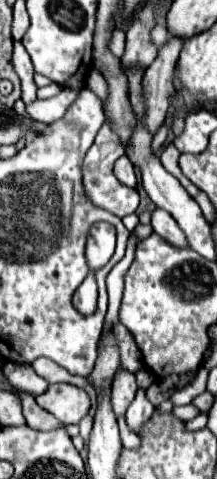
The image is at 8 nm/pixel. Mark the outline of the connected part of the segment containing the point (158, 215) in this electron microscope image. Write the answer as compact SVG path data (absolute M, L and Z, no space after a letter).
M154 210L152 212L152 228L156 234L160 234L164 240L168 240L174 246L188 248L188 242L184 238L184 232L176 226L176 220L166 210Z

